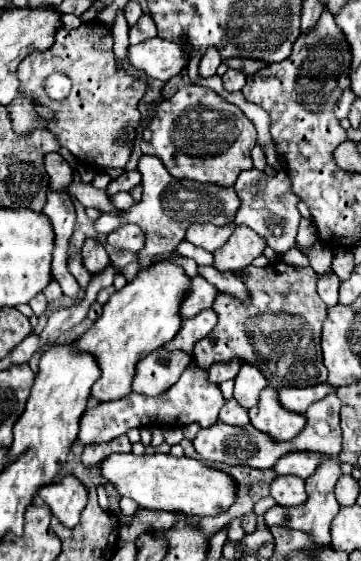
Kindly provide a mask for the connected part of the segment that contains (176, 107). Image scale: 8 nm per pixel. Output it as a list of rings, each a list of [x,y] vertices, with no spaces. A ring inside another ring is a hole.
[[[191,84],[179,88],[173,98],[161,102],[157,114],[143,132],[141,150],[143,154],[157,156],[175,178],[233,186],[239,172],[253,168],[251,150],[255,142],[255,124],[235,104],[229,104],[209,88]],[[197,150],[203,150],[203,156]]]

